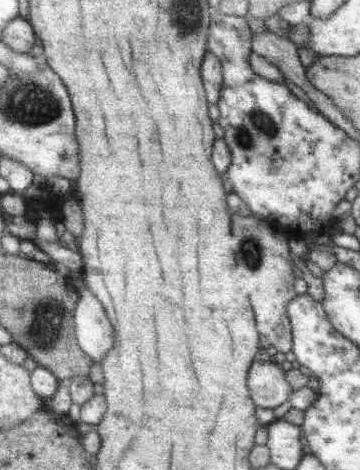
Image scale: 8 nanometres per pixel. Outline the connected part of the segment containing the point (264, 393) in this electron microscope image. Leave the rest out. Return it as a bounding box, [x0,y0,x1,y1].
[246,358,292,410]

